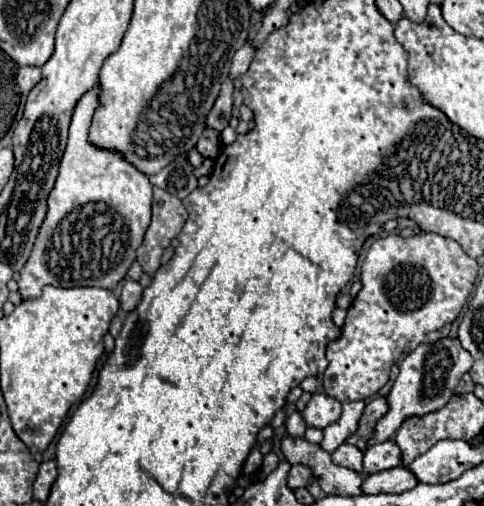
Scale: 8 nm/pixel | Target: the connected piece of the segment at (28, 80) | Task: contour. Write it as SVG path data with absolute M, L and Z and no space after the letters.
M21 67L17 73L17 85L19 85L23 95L27 95L39 81L41 81L41 69L39 67Z

